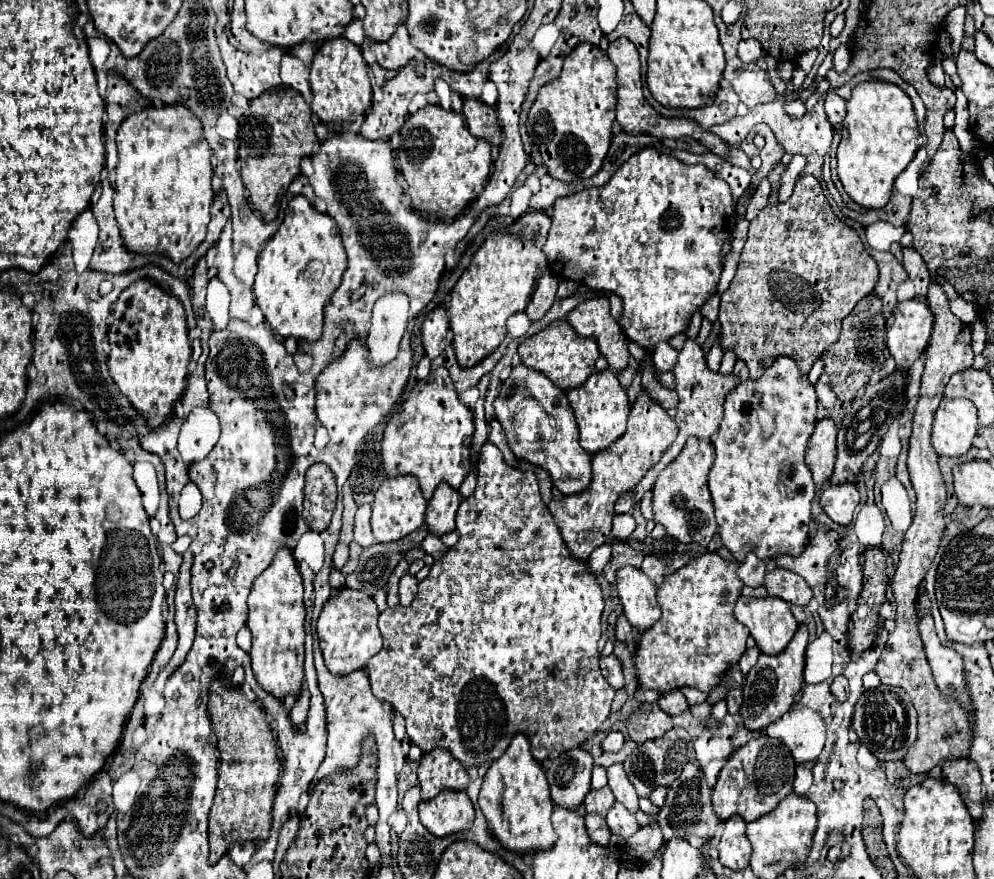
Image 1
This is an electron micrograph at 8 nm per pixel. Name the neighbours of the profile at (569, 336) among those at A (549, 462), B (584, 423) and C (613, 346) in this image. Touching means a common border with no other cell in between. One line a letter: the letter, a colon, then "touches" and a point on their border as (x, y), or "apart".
A: touches (542, 373)
B: touches (582, 382)
C: touches (583, 335)

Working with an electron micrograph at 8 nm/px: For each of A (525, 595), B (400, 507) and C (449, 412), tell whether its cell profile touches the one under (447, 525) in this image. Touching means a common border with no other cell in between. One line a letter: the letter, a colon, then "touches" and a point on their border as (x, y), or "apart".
A: touches (456, 514)
B: touches (425, 513)
C: touches (442, 482)

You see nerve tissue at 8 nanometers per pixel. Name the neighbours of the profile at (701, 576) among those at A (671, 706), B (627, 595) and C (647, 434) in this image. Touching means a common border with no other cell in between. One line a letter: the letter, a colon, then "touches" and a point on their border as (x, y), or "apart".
A: touches (670, 690)
B: touches (660, 613)
C: apart

